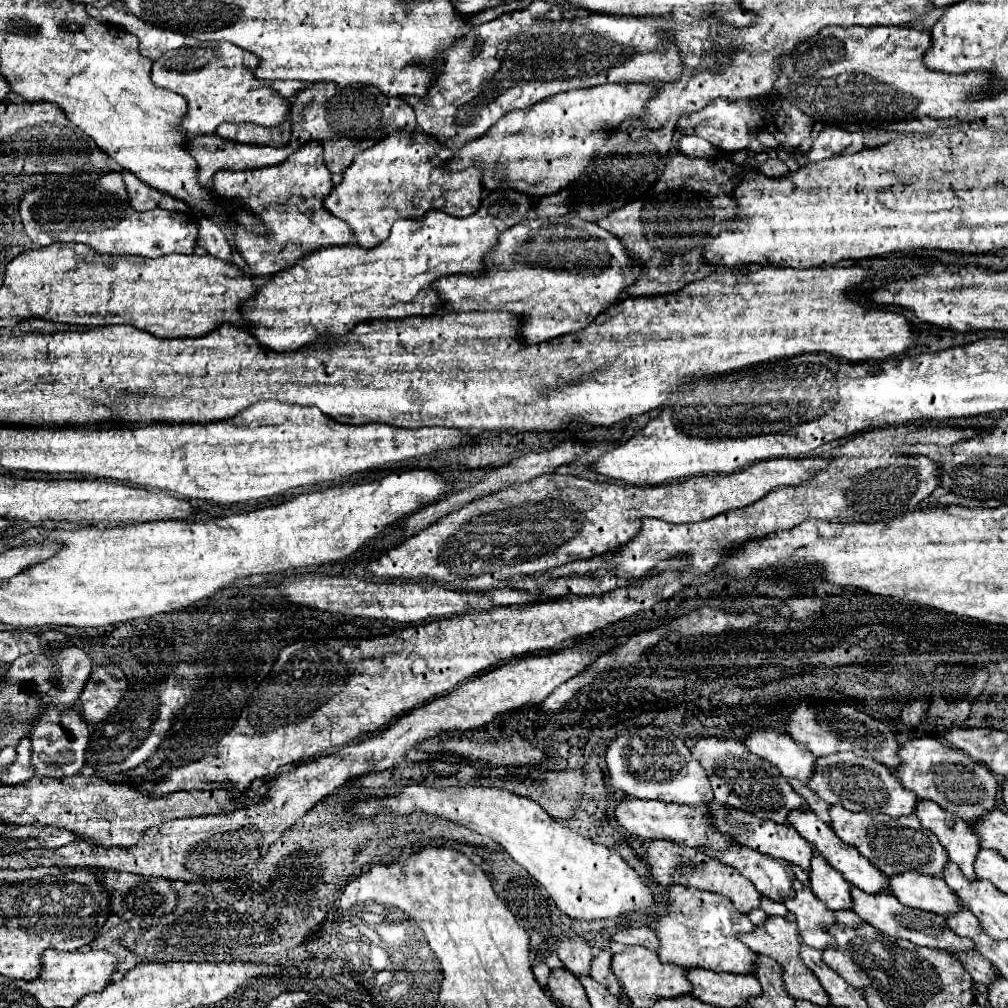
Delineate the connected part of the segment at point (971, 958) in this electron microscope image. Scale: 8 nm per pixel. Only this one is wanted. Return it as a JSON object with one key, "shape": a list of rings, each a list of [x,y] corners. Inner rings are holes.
{"shape":[[[964,950],[964,952],[952,952],[952,956],[956,956],[964,970],[972,976],[974,982],[982,982],[982,984],[988,984],[992,982],[996,976],[1000,976],[996,972],[996,968],[992,968],[992,964],[988,960],[984,960],[976,950]]]}

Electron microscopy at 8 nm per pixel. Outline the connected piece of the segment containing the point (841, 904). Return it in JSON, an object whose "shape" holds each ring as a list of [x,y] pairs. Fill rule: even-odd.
{"shape":[[[814,854],[808,876],[814,896],[830,910],[850,910],[850,884],[820,854]]]}

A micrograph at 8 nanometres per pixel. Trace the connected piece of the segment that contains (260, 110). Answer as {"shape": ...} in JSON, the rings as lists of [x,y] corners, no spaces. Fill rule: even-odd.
{"shape":[[[206,42],[182,46],[166,52],[152,64],[152,82],[184,96],[188,110],[180,122],[186,136],[214,134],[222,122],[252,122],[260,126],[276,126],[286,120],[288,106],[272,88],[254,78],[258,60],[252,52],[244,52],[228,42]]]}

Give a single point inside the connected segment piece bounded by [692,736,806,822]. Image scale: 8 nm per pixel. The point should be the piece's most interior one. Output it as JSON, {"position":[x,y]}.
{"position":[739,778]}

